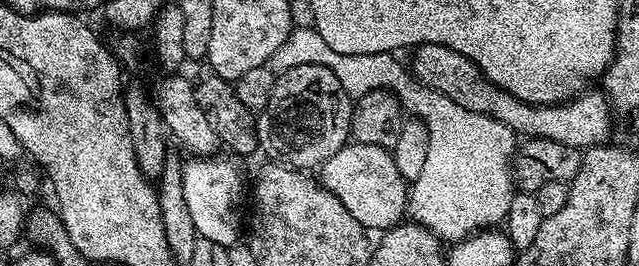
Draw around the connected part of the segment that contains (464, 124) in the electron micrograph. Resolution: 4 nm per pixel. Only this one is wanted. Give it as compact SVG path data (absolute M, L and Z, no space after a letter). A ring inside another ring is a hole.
M306 25L306 27L295 26L291 30L284 45L280 45L276 53L272 53L268 66L275 73L285 73L288 68L296 65L319 63L332 69L332 73L336 73L340 85L351 97L373 91L393 91L403 108L413 118L420 119L428 129L428 157L424 160L424 169L418 174L418 178L413 180L412 190L409 192L409 214L444 241L461 241L468 235L501 224L509 211L509 203L513 201L516 194L512 170L512 164L516 158L515 131L490 115L464 109L464 105L456 105L456 101L444 97L438 91L421 86L418 80L412 77L411 72L403 64L402 68L394 59L397 58L390 53L375 55L336 53L336 49L329 47L328 41L324 41L324 37L320 37L320 33L314 30L313 26Z

